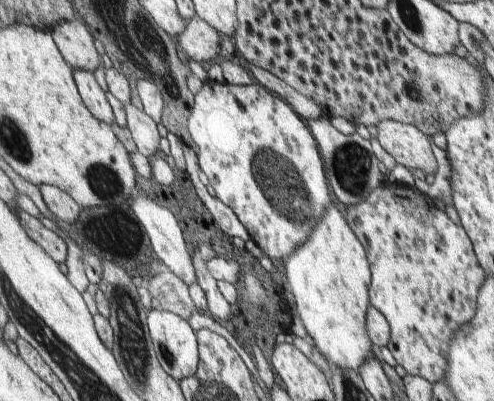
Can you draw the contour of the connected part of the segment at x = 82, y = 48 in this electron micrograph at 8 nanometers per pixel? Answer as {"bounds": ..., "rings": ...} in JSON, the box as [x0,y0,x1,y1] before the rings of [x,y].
{"bounds":[52,20,102,72],"rings":[[[61,20],[61,24],[52,30],[52,35],[65,60],[75,70],[81,68],[93,72],[102,65],[101,55],[95,48],[96,37],[83,24],[83,20]]]}

